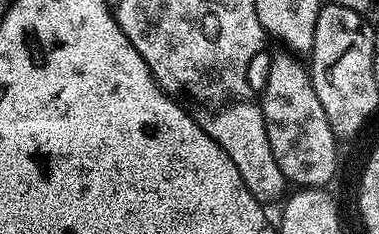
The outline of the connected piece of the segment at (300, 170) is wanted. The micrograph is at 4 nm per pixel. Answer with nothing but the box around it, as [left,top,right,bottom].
[260,55,339,189]

